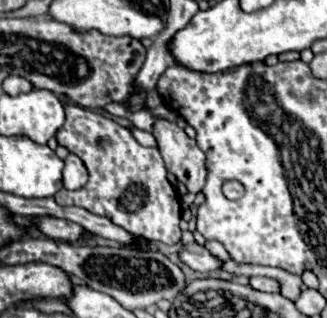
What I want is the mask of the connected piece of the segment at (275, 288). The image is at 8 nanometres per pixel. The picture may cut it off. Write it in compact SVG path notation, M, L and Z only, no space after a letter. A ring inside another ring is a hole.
M250 278L250 286L260 292L280 292L280 282L274 278Z

